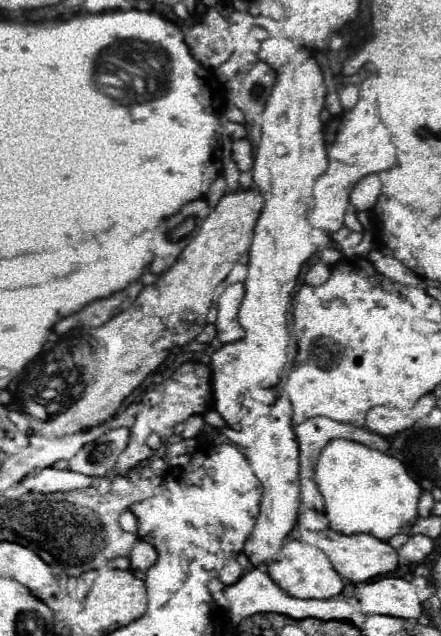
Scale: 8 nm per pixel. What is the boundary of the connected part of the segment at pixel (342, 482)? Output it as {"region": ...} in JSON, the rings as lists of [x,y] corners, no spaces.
{"region":[[[332,439],[318,457],[318,463],[314,467],[314,483],[318,491],[324,497],[324,513],[330,521],[330,529],[342,535],[358,535],[368,533],[382,541],[388,541],[396,533],[408,533],[412,529],[412,523],[418,519],[418,499],[420,499],[420,487],[418,483],[406,473],[402,463],[386,453],[380,453],[376,449],[370,449],[362,443],[350,441],[350,439]]]}

